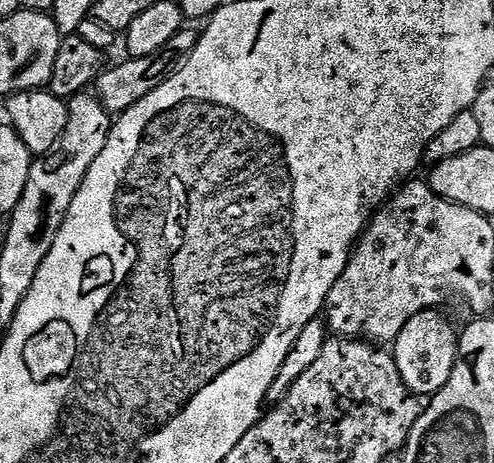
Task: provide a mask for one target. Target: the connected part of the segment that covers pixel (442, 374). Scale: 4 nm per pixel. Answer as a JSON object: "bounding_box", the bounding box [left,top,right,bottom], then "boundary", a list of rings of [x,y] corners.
{"bounding_box":[391,310,458,398],"boundary":[[[437,310],[420,312],[403,326],[396,340],[391,345],[393,361],[399,366],[399,374],[409,391],[418,398],[432,398],[443,386],[447,386],[447,378],[451,378],[451,370],[455,370],[457,357],[458,329],[452,328],[441,317]]]}

